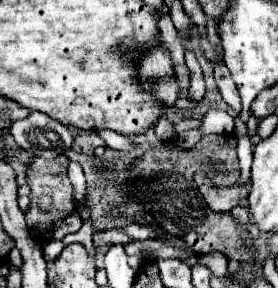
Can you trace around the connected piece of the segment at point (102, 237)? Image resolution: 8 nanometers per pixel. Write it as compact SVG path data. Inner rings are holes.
M114 228L108 231L96 232L93 235L94 238L94 250L96 250L96 246L98 244L103 245L112 245L116 243L128 243L132 238L130 236L126 236L122 229Z

